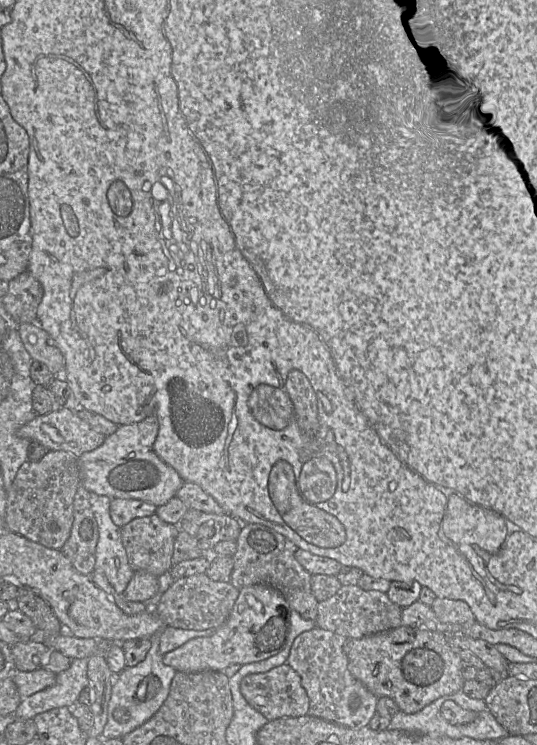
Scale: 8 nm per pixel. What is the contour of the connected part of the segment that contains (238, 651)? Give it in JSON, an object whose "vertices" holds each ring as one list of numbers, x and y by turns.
{"vertices":[[253,585,239,590,239,596,226,622,208,637,190,639,163,655,163,663,181,672,220,670,232,664,259,662,278,654,290,632,292,608,284,596,267,585]]}

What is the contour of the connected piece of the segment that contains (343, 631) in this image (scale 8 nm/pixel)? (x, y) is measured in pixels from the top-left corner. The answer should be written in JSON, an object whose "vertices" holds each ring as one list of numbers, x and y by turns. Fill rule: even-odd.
{"vertices":[[342,585,330,598,318,603,316,626,337,633,346,639,356,639,395,629,402,625,402,609,386,593,364,590,356,585]]}

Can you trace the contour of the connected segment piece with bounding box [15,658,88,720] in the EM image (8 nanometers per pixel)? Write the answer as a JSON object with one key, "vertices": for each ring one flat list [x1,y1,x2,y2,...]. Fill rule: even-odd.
{"vertices":[[88,658,73,659,70,667,57,674,53,686,21,700,17,719,34,719,40,713,60,707,71,707,78,702,81,691,88,687]]}

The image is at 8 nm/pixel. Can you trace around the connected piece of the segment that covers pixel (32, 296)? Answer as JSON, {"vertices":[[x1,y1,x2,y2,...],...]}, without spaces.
{"vertices":[[26,270,7,283,2,306,16,324,37,323,37,309,42,297,41,284]]}

